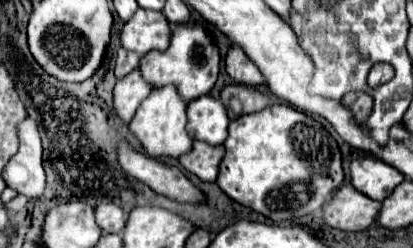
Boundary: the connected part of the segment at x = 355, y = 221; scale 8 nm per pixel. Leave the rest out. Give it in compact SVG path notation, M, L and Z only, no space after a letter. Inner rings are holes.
M344 184L324 206L324 220L332 228L360 232L376 222L382 202L370 200L352 184Z

